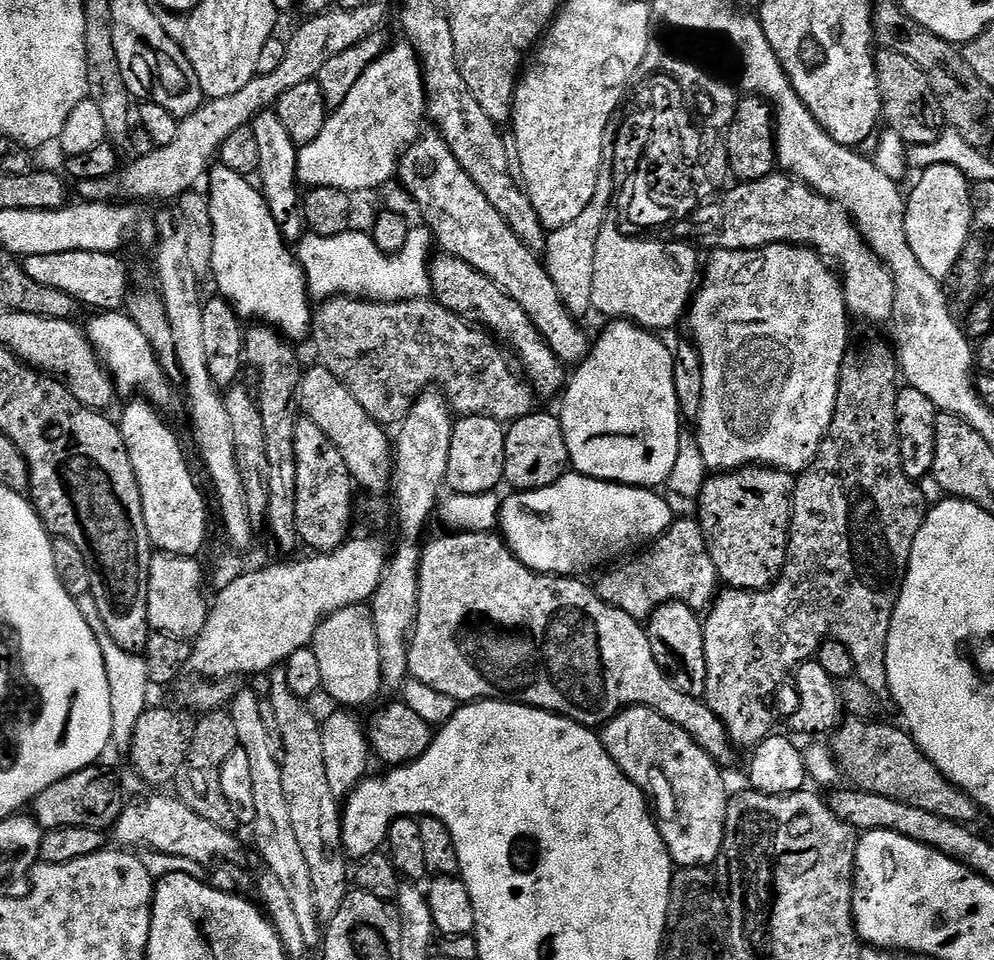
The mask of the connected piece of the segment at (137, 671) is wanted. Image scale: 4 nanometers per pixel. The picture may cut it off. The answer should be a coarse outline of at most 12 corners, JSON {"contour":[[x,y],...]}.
{"contour":[[89,594],[78,610],[106,662],[113,749],[125,751],[147,709],[148,662],[110,638]]}

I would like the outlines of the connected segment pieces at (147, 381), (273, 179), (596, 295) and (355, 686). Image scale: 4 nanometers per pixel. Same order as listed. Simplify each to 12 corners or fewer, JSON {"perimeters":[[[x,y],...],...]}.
{"perimeters":[[[127,311],[86,335],[115,391],[165,410],[174,384]],[[275,111],[250,125],[259,187],[284,239],[301,239],[298,147]],[[602,225],[591,307],[663,333],[685,319],[697,249]],[[359,604],[330,614],[310,649],[337,705],[382,689],[378,634]]]}

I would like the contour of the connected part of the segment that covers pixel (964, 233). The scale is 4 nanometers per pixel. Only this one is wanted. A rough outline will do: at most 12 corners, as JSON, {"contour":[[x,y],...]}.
{"contour":[[921,171],[906,196],[906,238],[943,282],[974,232],[970,181]]}

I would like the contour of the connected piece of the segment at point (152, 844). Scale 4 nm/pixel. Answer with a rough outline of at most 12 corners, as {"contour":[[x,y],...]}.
{"contour":[[175,795],[125,803],[110,836],[198,864],[237,863],[237,835]]}

